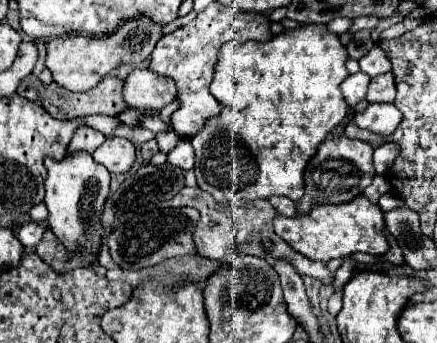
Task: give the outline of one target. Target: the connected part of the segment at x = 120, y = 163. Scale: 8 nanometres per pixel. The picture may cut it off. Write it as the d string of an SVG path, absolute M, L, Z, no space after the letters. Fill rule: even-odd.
M108 138L98 150L94 150L94 160L104 164L112 174L128 172L134 164L136 150L134 144L126 138Z

